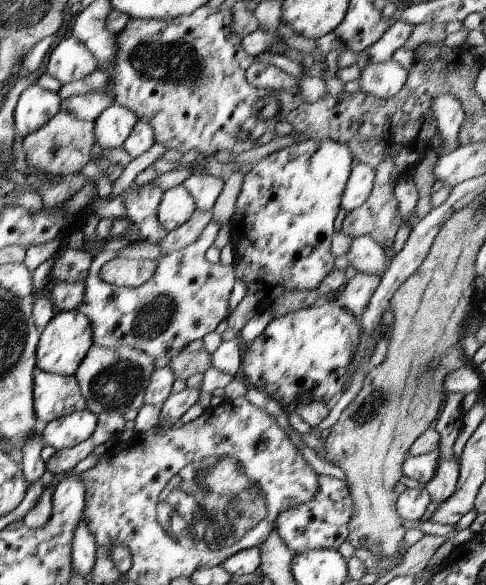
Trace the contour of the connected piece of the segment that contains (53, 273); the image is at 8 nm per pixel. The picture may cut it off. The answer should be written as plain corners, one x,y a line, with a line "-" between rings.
66,249
55,259
48,278
60,282
82,282
87,277
87,270
91,263
90,254
76,249

